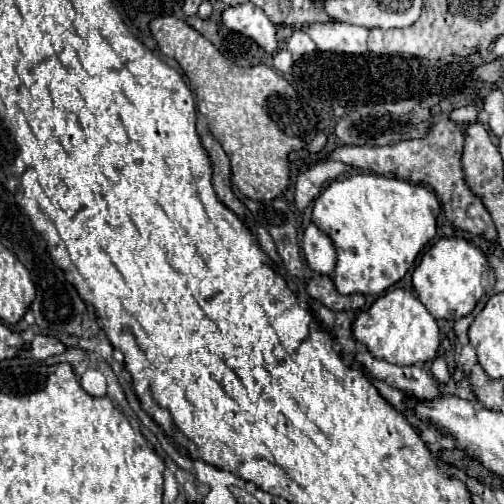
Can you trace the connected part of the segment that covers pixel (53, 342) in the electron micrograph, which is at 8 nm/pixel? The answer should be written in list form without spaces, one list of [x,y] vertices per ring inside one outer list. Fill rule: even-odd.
[[[34,336],[34,340],[26,348],[28,356],[34,360],[46,360],[48,356],[62,354],[64,350],[66,350],[66,346],[62,342],[58,342],[56,338],[50,338],[50,336]]]

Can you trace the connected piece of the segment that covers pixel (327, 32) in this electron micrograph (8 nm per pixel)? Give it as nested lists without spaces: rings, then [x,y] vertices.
[[[326,22],[318,26],[308,26],[306,32],[322,52],[334,54],[366,54],[368,52],[368,28],[344,24],[344,22]]]

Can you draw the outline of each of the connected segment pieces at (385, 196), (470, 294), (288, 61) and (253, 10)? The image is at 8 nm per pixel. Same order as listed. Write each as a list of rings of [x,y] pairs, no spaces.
[[[354,174],[344,180],[332,182],[316,200],[312,222],[324,230],[336,248],[338,262],[334,268],[334,284],[340,294],[366,294],[380,296],[392,284],[396,284],[414,264],[422,248],[436,236],[436,218],[440,214],[440,202],[436,194],[422,184],[410,184],[398,178],[378,174]]]
[[[440,238],[420,260],[412,274],[414,290],[428,312],[440,320],[460,320],[468,316],[478,300],[494,288],[496,276],[488,258],[464,238]]]
[[[280,50],[274,54],[274,68],[280,70],[282,74],[288,74],[292,72],[292,66],[294,66],[294,58],[290,56],[288,50]]]
[[[246,2],[242,6],[232,6],[222,14],[222,22],[228,30],[240,32],[248,38],[252,38],[264,52],[274,54],[278,50],[278,38],[276,38],[276,26],[270,22],[270,18],[260,10],[258,6]]]

